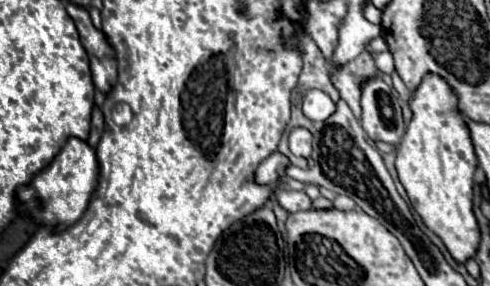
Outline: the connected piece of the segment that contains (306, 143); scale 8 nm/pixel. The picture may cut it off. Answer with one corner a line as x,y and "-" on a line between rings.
296,127
292,129
290,133
290,151
296,155
296,157
310,157
310,141
312,141
312,133
308,129
302,129
302,127

